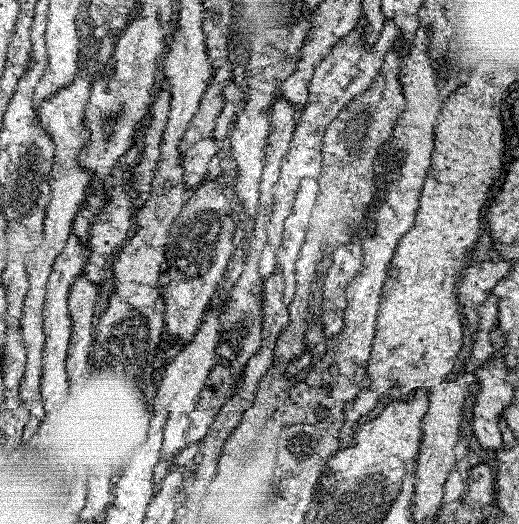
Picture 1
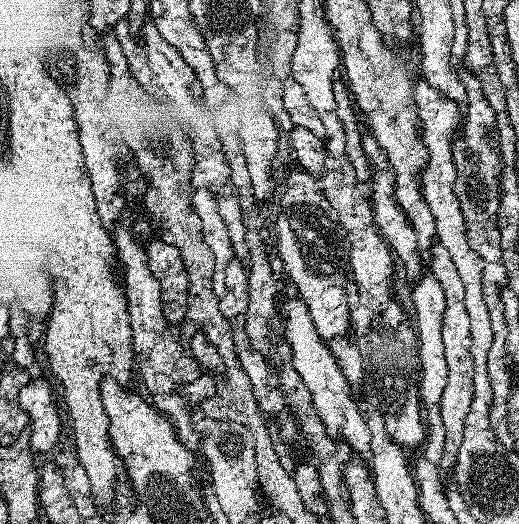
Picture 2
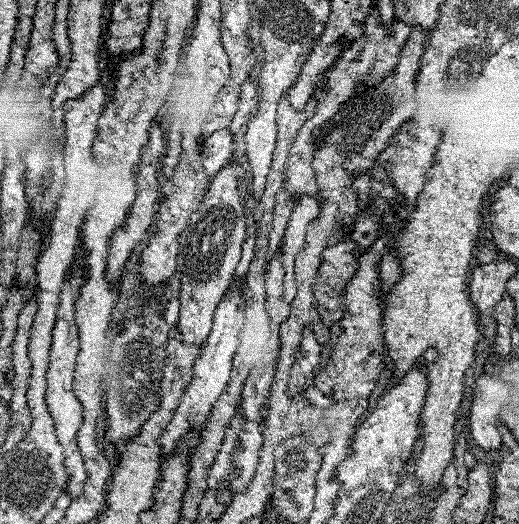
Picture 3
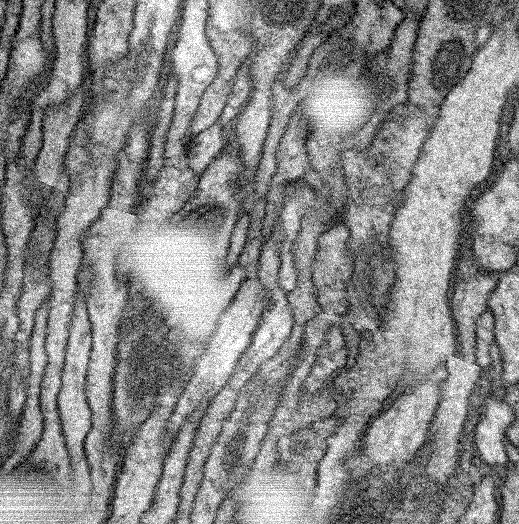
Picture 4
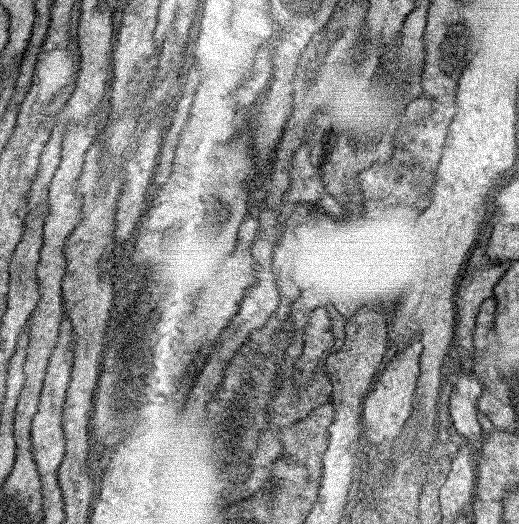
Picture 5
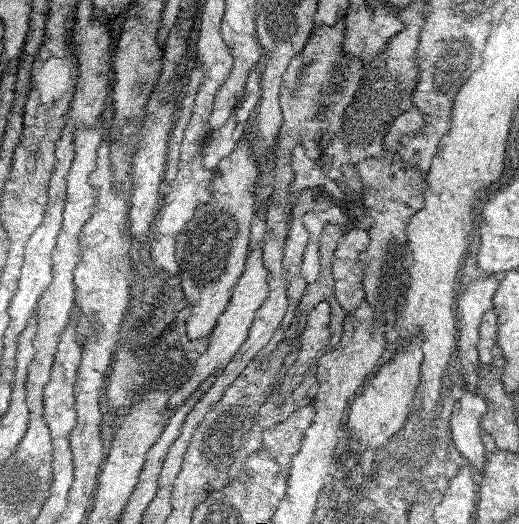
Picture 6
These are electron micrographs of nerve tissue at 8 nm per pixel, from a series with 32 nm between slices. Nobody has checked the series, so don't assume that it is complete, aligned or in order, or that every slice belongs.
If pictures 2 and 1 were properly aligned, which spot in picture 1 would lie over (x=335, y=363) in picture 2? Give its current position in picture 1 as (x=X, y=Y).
(x=177, y=358)

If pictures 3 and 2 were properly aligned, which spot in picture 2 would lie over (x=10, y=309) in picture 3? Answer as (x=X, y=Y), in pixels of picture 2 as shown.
(x=509, y=298)

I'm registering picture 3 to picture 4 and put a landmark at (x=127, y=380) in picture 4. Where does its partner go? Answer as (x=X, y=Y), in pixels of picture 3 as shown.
(x=122, y=382)

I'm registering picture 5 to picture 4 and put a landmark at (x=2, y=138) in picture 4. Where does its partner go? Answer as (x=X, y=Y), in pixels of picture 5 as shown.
(x=20, y=155)

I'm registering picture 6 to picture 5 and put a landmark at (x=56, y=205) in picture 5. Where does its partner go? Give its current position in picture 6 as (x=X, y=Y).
(x=75, y=194)

